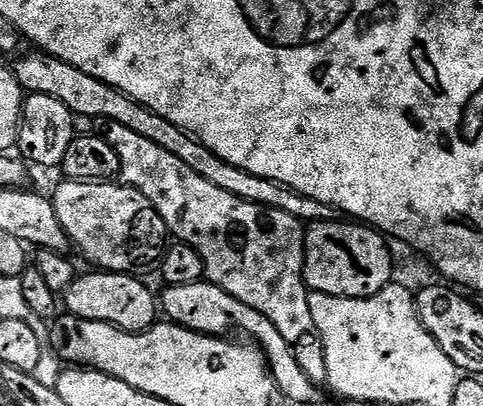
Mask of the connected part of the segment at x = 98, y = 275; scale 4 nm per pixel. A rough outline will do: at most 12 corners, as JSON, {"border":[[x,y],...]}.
{"border":[[126,272],[77,275],[62,304],[79,320],[144,332],[158,296]]}

